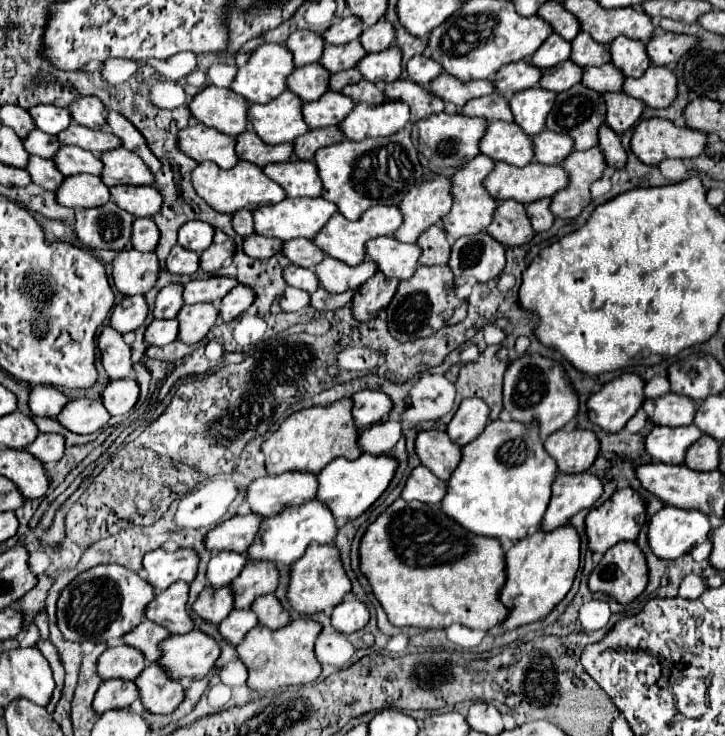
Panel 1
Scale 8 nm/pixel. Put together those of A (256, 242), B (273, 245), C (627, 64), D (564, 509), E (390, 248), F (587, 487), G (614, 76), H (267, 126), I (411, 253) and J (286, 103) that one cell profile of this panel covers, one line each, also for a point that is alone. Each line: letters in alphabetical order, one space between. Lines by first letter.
A B
C
D F
E I
G
H J

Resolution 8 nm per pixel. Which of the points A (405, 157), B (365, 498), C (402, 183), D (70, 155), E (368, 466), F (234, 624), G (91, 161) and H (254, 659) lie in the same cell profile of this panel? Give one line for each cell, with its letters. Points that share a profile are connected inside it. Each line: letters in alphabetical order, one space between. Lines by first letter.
A C
B E
D G
F
H

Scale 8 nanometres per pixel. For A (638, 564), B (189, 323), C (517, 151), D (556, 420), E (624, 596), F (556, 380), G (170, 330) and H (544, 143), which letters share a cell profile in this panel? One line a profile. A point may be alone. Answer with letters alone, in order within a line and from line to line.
A E
B
C
D F
G
H

